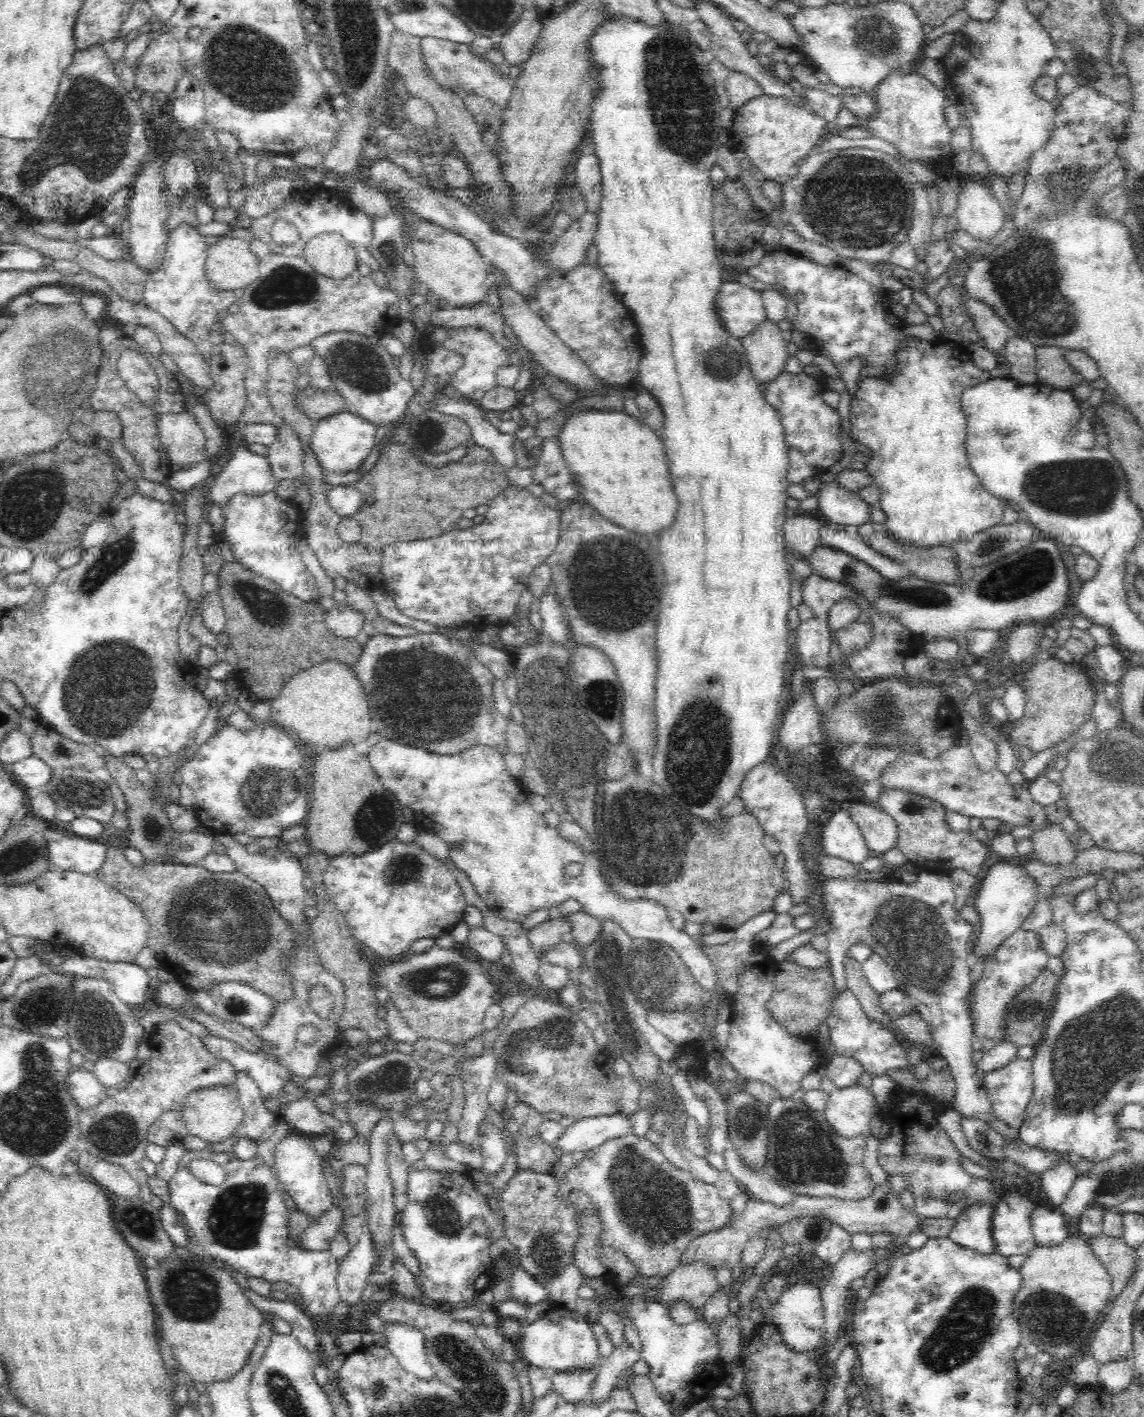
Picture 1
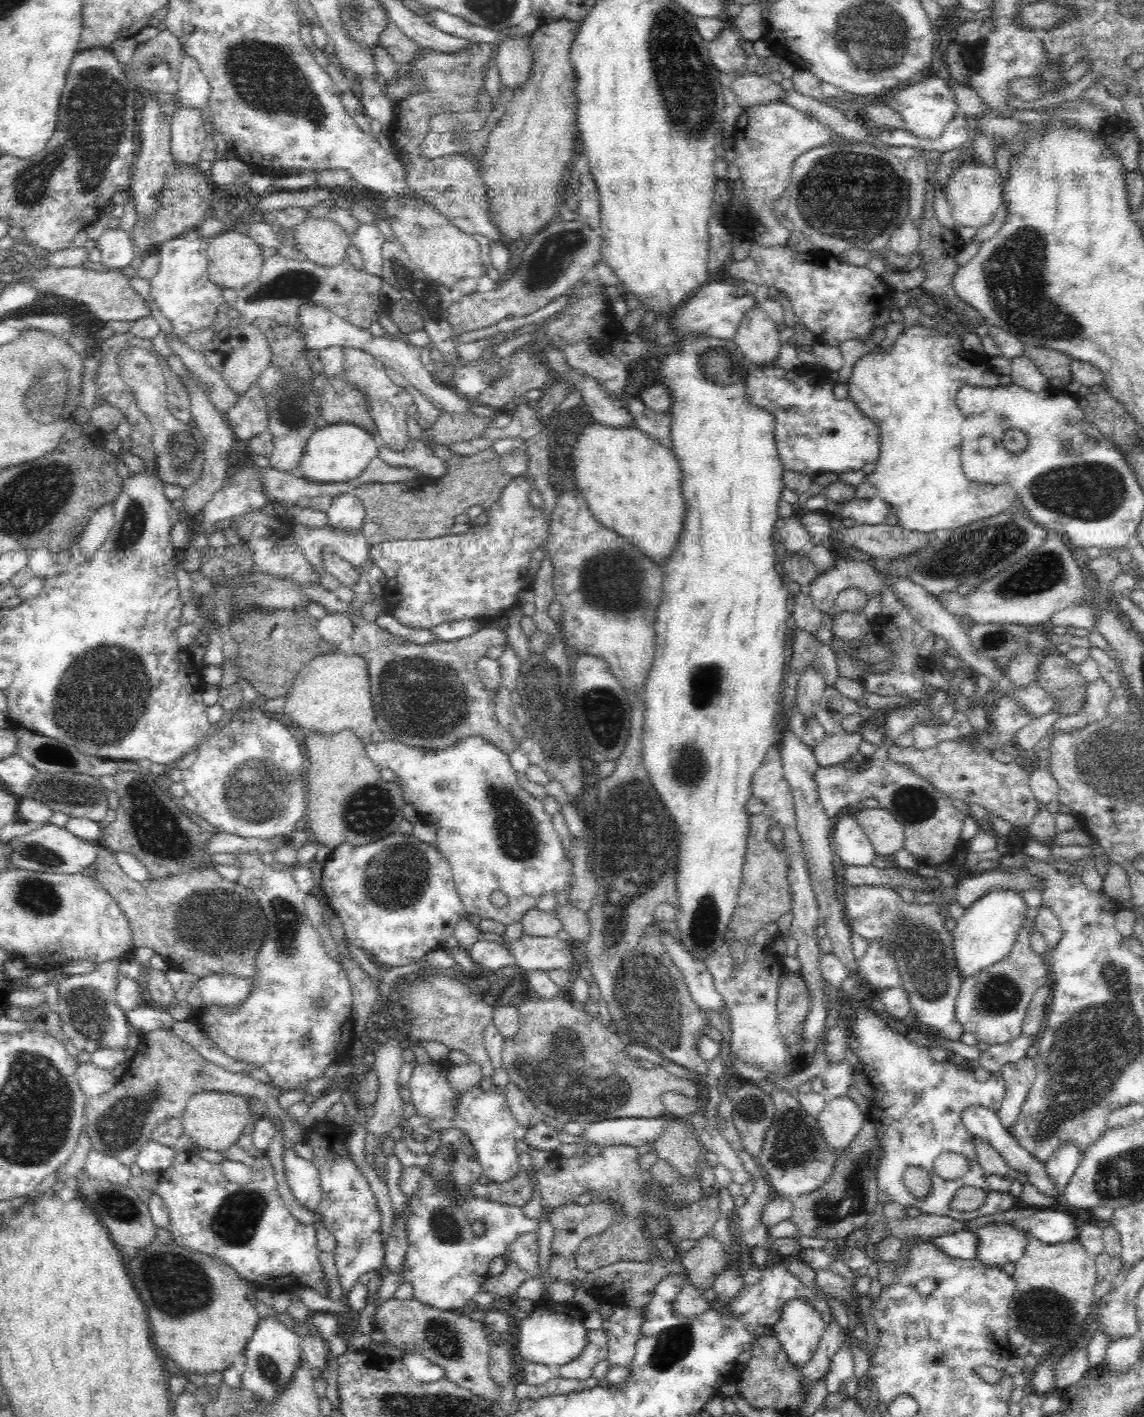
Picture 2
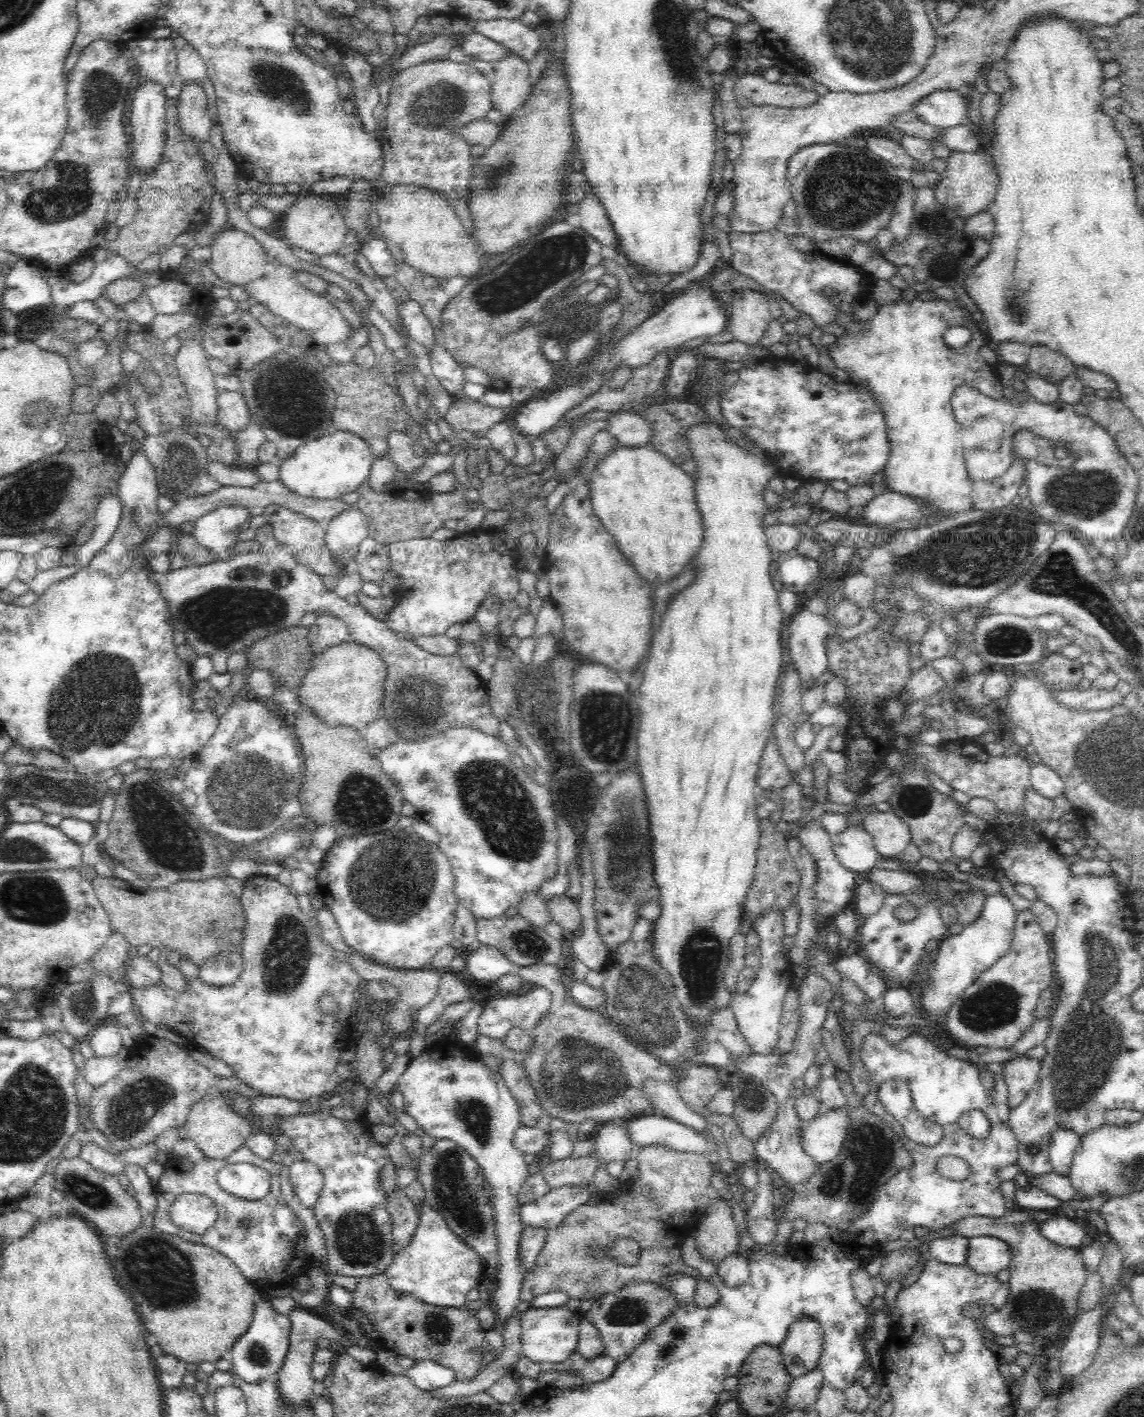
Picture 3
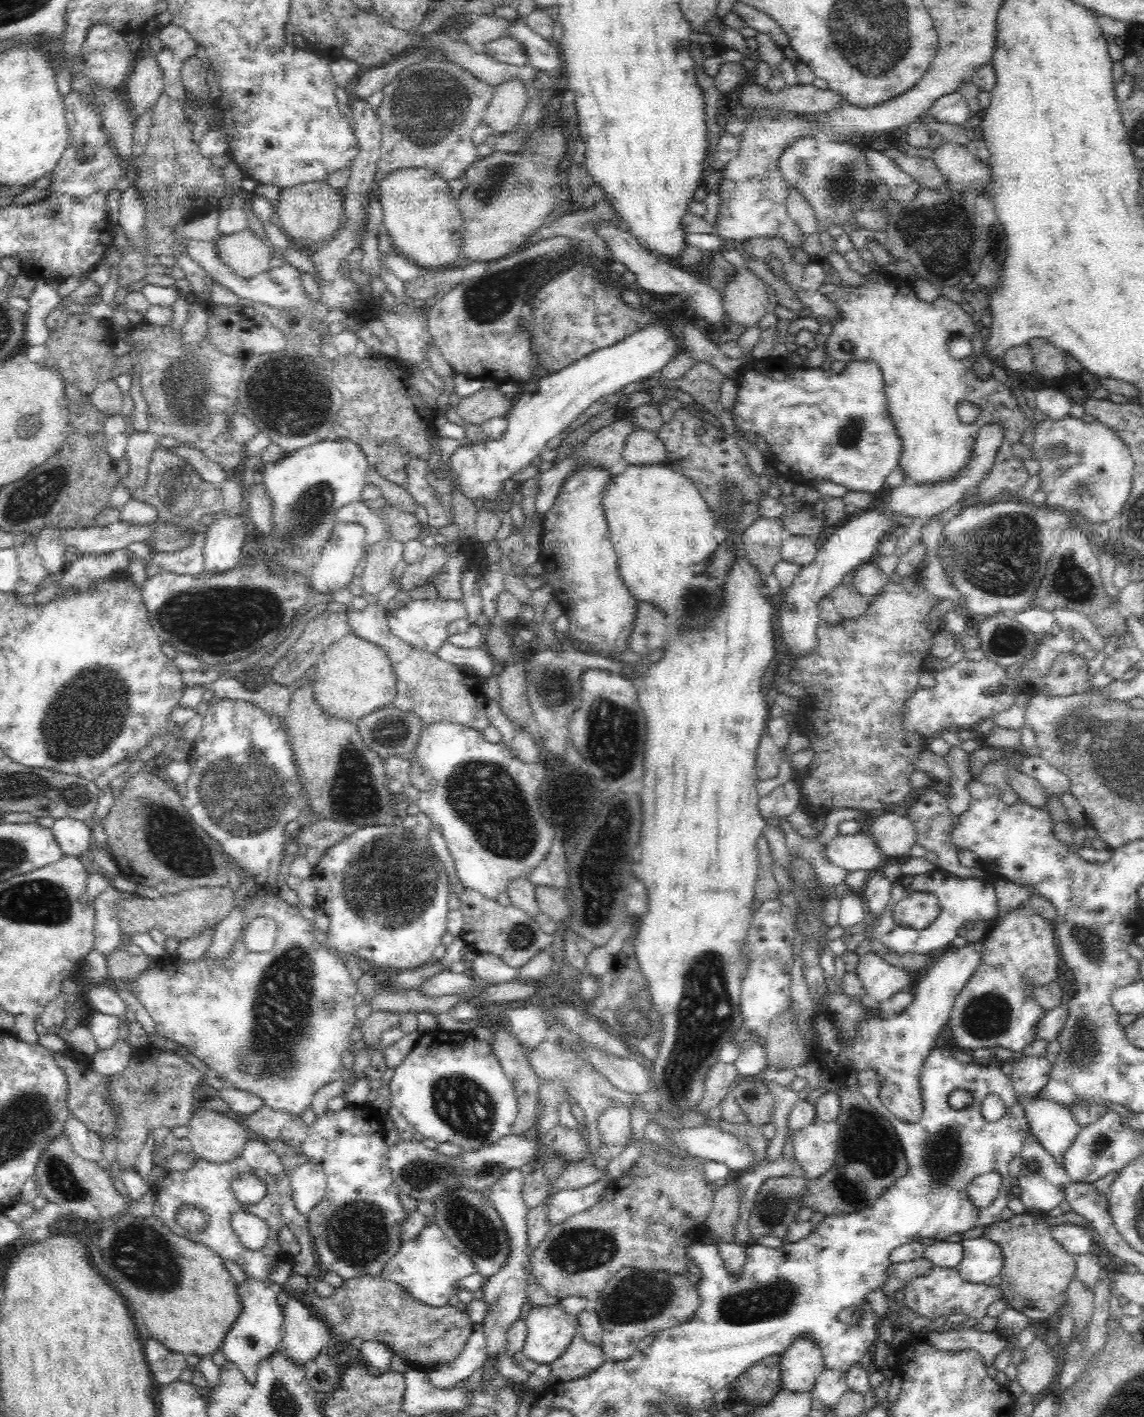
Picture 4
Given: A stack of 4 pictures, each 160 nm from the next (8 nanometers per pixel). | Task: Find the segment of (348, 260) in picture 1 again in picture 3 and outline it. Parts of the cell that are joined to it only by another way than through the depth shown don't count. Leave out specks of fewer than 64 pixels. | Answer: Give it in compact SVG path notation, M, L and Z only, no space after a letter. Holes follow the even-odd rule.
M304 195L286 211L286 217L281 218L280 235L288 244L295 244L317 257L338 254L338 250L345 246L345 219L334 200L330 200L326 195Z

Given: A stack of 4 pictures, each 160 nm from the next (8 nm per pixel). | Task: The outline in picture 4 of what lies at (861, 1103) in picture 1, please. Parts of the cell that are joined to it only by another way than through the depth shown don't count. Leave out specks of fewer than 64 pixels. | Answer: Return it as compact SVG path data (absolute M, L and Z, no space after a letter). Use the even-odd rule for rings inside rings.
M814 1121L792 1136L794 1154L807 1179L826 1175L834 1166L839 1146L837 1121Z

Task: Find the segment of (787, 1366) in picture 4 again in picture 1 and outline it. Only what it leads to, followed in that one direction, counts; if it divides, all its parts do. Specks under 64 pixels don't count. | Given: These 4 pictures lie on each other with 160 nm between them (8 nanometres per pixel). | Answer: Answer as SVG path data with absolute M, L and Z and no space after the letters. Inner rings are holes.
M807 1279L797 1280L785 1286L771 1306L772 1320L782 1335L786 1346L794 1352L808 1352L808 1350L820 1349L823 1340L823 1304L821 1301L821 1289Z

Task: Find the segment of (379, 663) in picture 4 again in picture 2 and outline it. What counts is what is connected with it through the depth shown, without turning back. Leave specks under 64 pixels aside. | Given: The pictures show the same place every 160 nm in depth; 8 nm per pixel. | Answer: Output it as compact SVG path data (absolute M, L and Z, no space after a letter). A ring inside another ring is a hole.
M335 650L331 654L314 658L314 661L298 672L280 712L286 714L295 724L294 728L302 730L306 736L320 733L332 737L343 730L350 730L367 745L377 728L369 682L366 660Z

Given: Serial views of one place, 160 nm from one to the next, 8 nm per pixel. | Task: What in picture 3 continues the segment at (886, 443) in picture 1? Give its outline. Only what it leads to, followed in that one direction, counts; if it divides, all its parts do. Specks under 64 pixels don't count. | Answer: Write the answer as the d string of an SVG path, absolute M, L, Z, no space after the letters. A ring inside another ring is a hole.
M903 297L898 302L880 305L878 312L870 321L859 322L848 319L848 315L839 318L839 324L848 332L848 336L838 337L835 345L830 345L829 355L835 367L848 373L848 381L854 387L870 392L870 397L880 405L888 435L888 460L882 468L886 490L918 499L926 505L926 519L918 523L932 524L938 520L947 519L966 511L978 510L990 512L1002 507L1013 506L1013 500L1018 496L1018 488L1022 484L1024 464L1027 460L1035 460L1051 467L1072 464L1072 454L1058 453L1052 443L1034 435L1029 431L1020 431L1011 439L1011 465L1004 475L994 480L970 481L964 464L964 441L960 437L960 426L957 424L951 397L960 386L966 385L978 389L990 398L1002 398L1007 388L1003 386L997 369L978 355L978 348L984 344L978 318L963 309L957 300L929 299ZM964 326L972 332L972 340L966 344L962 352L954 352L943 339L944 333L950 327Z

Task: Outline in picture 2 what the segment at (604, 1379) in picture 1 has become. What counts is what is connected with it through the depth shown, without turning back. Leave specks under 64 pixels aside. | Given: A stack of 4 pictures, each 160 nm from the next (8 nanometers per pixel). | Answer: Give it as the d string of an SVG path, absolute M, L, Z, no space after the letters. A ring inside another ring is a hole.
M617 1307L611 1317L603 1323L609 1340L607 1361L610 1365L628 1367L633 1361L637 1340L640 1336L640 1326L644 1322L642 1308Z

